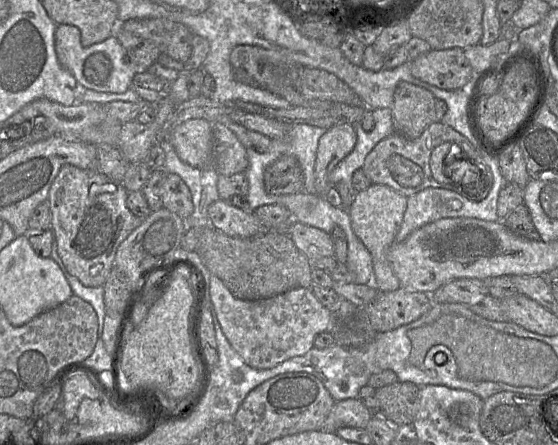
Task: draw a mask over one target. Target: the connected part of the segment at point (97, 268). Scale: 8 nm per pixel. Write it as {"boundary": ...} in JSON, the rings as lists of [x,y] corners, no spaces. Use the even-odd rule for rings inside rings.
{"boundary":[[[66,164],[61,167],[48,194],[51,210],[51,230],[57,241],[57,250],[68,272],[86,287],[103,286],[114,266],[119,245],[145,218],[134,215],[127,207],[128,191],[121,181],[96,170],[84,170]]]}

